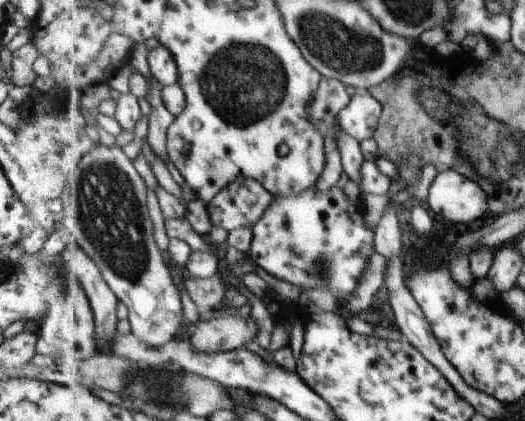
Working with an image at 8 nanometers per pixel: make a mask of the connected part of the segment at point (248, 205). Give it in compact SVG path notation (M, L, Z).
M240 178L206 204L206 210L212 224L231 233L242 227L253 229L274 202L274 196L260 182Z

